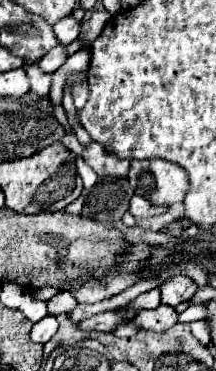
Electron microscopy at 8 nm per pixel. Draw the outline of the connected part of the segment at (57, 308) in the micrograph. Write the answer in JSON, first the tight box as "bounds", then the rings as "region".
{"bounds":[48,291,76,317],"region":[[[62,291],[48,301],[48,313],[56,315],[56,317],[58,315],[68,315],[74,307],[76,307],[76,301],[72,299],[70,291]]]}

